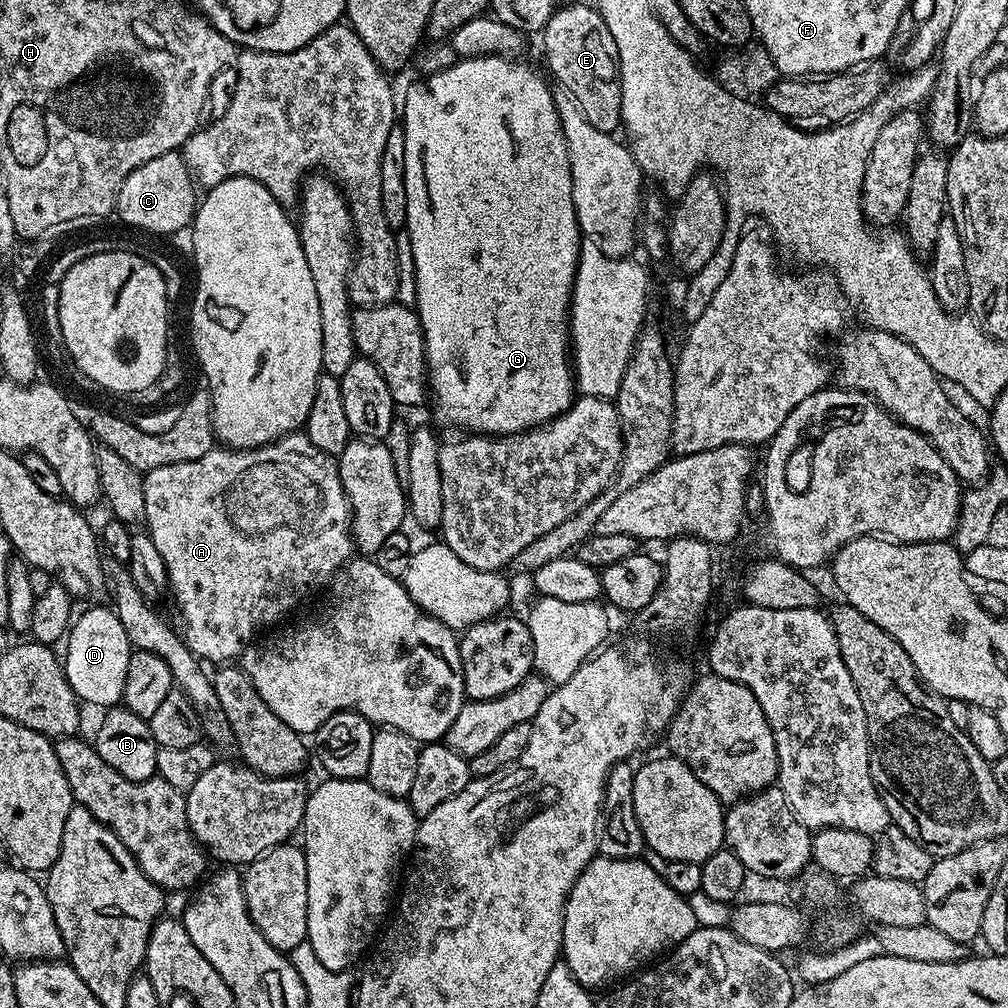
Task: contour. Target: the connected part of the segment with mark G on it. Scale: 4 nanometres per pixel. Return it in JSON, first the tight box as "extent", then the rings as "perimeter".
{"extent":[402,54,582,438],"perimeter":[[[504,54],[462,58],[454,66],[427,77],[421,88],[412,88],[402,96],[402,127],[406,142],[406,231],[414,250],[416,271],[414,311],[420,317],[424,335],[428,387],[431,395],[436,395],[436,420],[452,428],[468,428],[464,430],[493,438],[515,436],[518,432],[539,428],[541,424],[562,415],[574,399],[574,368],[570,363],[570,309],[582,233],[574,210],[570,158],[549,81],[544,81],[530,65],[519,64],[516,60],[519,59]]]}

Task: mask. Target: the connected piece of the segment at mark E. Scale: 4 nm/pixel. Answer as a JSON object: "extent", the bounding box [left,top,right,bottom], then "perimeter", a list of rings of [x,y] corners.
{"extent":[542,4,622,133],"perimeter":[[[568,4],[557,7],[542,33],[544,60],[552,71],[551,79],[572,95],[578,110],[586,114],[594,130],[615,133],[621,127],[622,86],[620,59],[614,34],[595,7],[588,4]]]}

